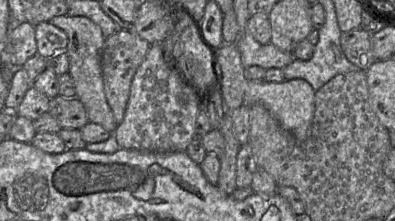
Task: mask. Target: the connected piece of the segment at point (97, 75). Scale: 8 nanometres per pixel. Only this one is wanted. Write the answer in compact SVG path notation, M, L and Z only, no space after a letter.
M55 16L49 22L62 29L68 37L66 48L69 57L68 73L72 77L76 97L85 107L89 122L99 124L113 134L117 124L104 92L101 53L105 37L101 28L85 16Z

